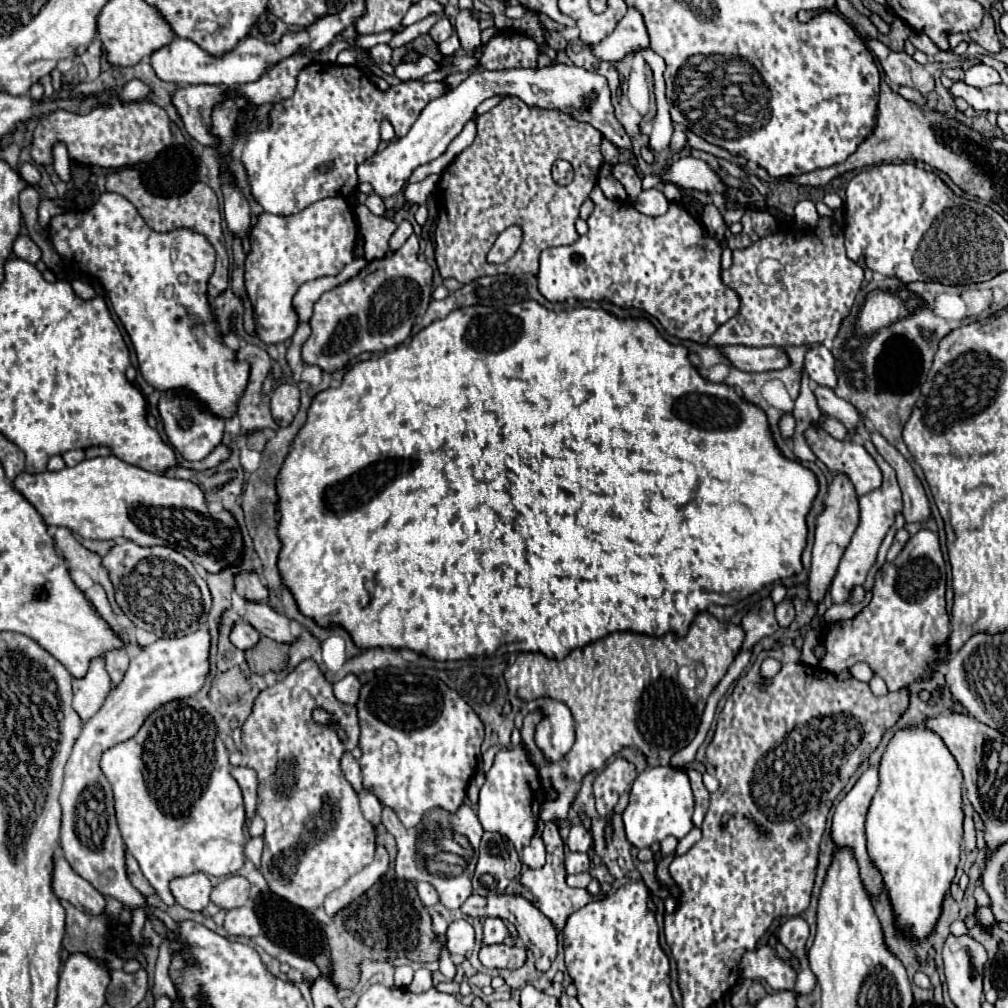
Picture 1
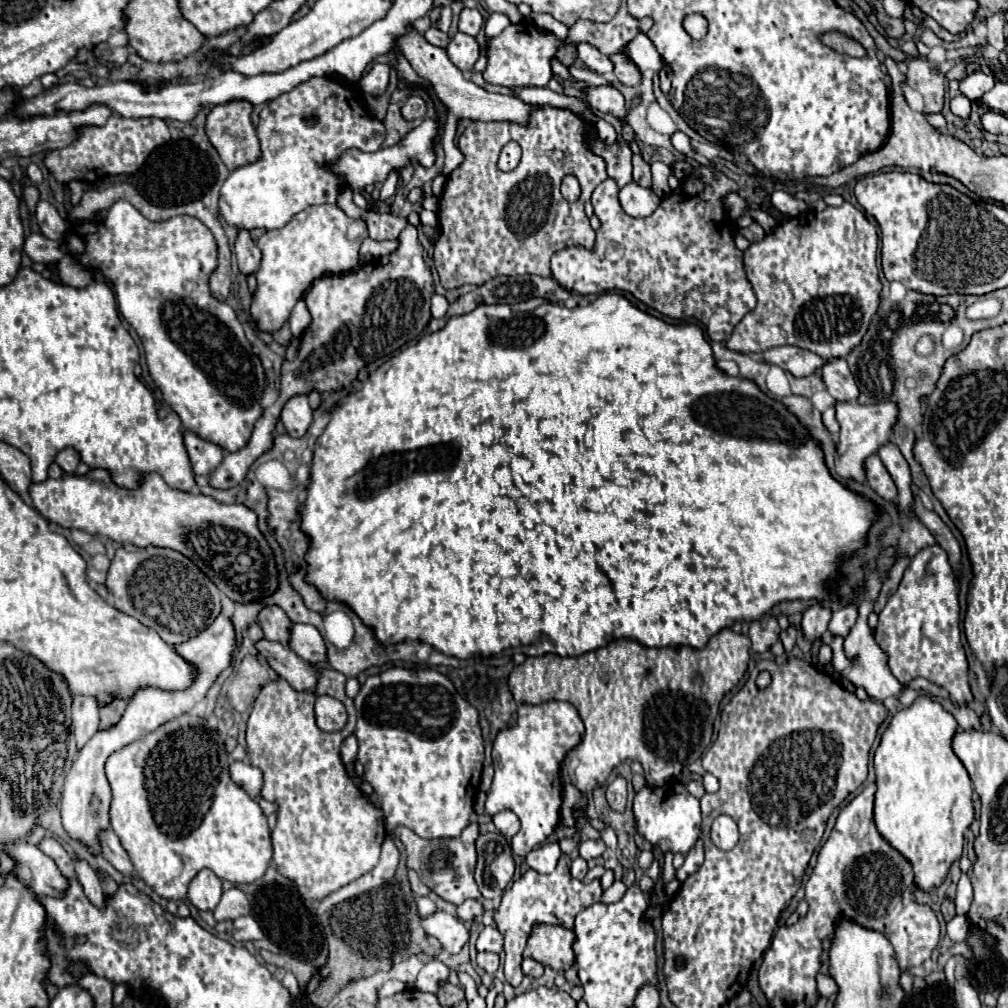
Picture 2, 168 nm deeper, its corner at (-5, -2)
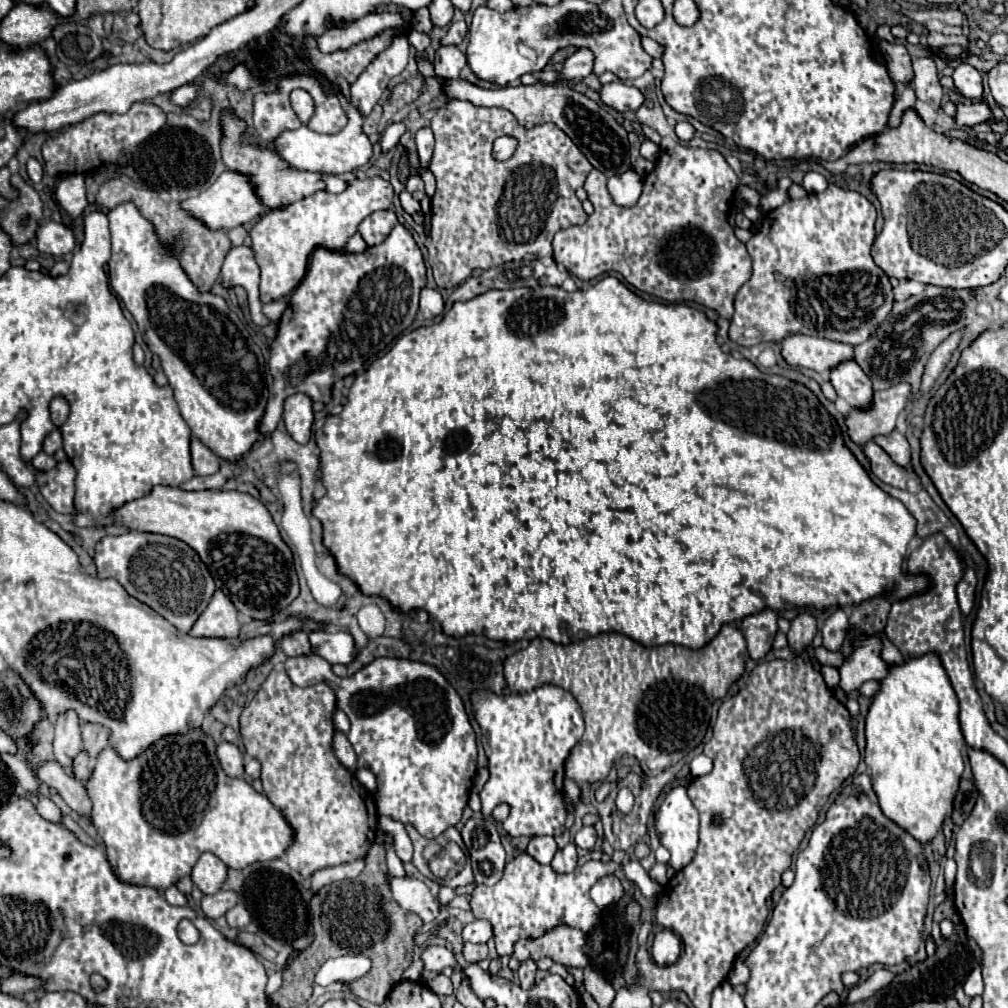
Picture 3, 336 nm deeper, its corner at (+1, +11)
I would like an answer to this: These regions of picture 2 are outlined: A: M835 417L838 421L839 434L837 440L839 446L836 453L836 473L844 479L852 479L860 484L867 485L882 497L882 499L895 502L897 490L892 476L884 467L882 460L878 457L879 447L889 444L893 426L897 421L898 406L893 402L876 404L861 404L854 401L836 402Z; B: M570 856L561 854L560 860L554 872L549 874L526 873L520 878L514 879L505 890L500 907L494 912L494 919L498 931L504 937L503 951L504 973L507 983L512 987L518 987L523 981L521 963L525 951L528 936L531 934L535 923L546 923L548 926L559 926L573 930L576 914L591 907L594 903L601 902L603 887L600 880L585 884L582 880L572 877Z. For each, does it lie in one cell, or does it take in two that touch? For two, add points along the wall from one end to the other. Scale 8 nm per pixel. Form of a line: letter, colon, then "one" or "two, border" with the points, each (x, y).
A: two, border (876, 454), (870, 454), (863, 461), (864, 475), (867, 481)
B: one

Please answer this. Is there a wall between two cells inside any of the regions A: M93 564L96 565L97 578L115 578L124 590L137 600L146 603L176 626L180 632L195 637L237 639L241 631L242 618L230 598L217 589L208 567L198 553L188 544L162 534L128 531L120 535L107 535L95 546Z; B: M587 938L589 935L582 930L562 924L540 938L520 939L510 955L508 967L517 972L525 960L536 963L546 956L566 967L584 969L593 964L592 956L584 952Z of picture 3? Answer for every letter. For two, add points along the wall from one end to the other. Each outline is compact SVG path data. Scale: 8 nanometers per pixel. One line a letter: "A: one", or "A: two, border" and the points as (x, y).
A: two, border (216, 588), (207, 606), (189, 629), (189, 633)
B: one

